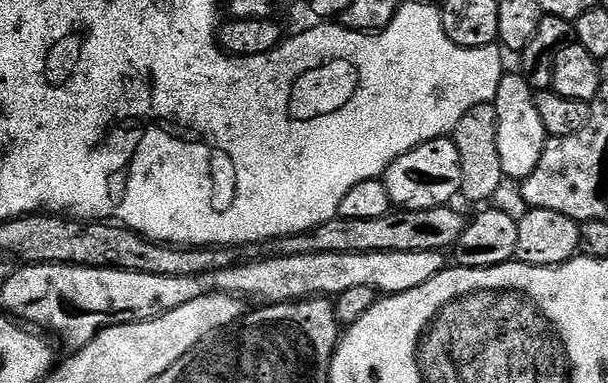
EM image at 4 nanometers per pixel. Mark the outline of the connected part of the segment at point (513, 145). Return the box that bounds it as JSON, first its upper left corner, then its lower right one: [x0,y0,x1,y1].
[495,74,548,181]

